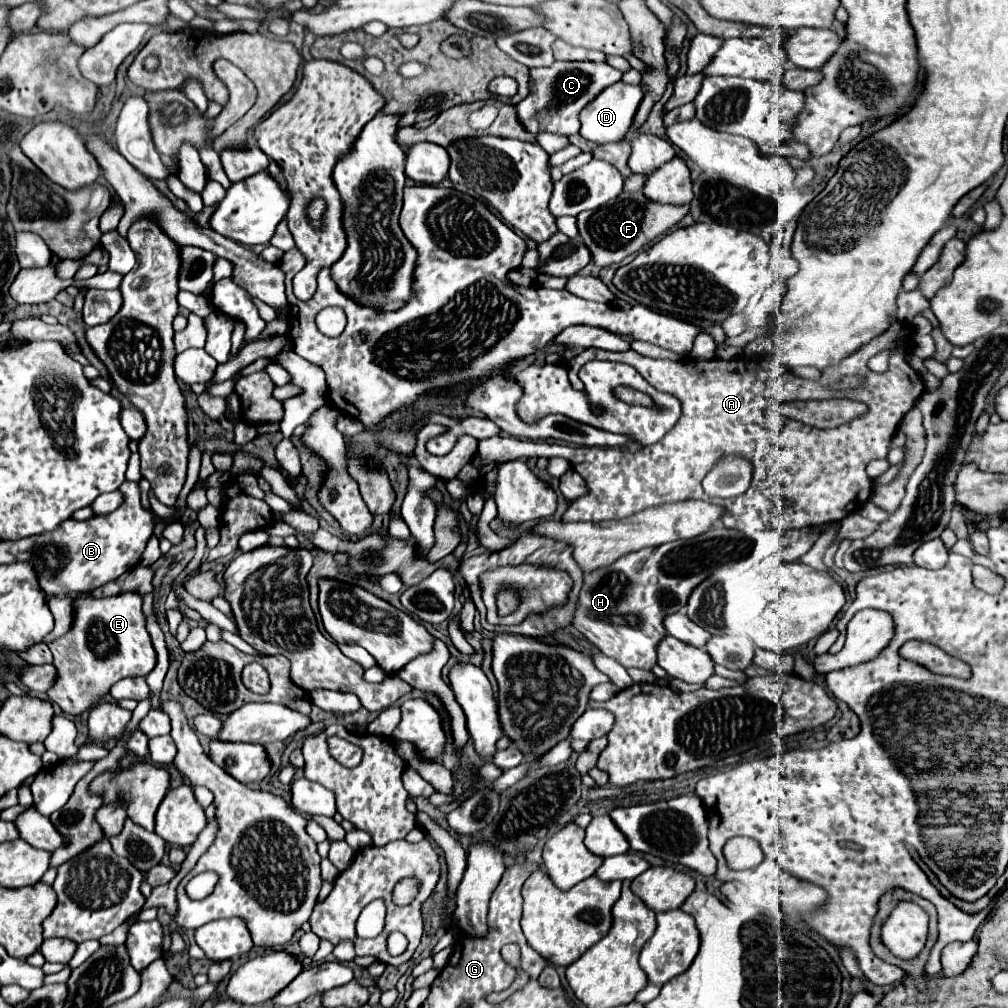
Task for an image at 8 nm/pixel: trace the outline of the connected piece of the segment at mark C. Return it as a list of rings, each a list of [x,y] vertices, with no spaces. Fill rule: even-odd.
[[[555,61],[551,67],[531,69],[531,93],[517,105],[519,123],[527,133],[539,135],[541,131],[571,137],[579,131],[579,111],[595,99],[605,87],[621,79],[621,71],[607,63],[579,63]]]

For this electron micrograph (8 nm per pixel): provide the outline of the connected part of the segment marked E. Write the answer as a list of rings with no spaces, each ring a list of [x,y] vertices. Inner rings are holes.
[[[133,591],[101,599],[95,599],[91,593],[83,593],[83,599],[75,599],[71,629],[49,643],[53,665],[61,671],[61,677],[47,695],[65,713],[81,715],[89,711],[109,693],[111,685],[125,677],[145,677],[155,667],[157,653],[145,627],[141,605],[143,597]]]

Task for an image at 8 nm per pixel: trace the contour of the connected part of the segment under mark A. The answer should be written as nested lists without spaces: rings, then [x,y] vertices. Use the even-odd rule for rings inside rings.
[[[895,323],[889,333],[883,333],[879,339],[873,339],[869,345],[865,345],[863,349],[859,349],[857,353],[853,353],[851,357],[847,357],[845,361],[841,361],[841,365],[837,367],[829,367],[823,371],[821,379],[817,383],[809,383],[803,381],[795,375],[791,375],[789,369],[781,369],[779,365],[773,365],[771,361],[749,361],[749,359],[735,359],[735,361],[719,361],[719,359],[711,359],[711,361],[667,361],[667,359],[651,359],[651,357],[643,357],[639,353],[635,353],[633,349],[625,351],[625,353],[611,353],[611,351],[601,351],[601,349],[585,349],[581,355],[577,355],[575,359],[571,359],[567,363],[569,369],[569,381],[577,391],[583,391],[583,383],[578,377],[579,370],[582,365],[590,359],[601,359],[629,363],[635,369],[639,369],[639,373],[643,375],[643,379],[649,381],[649,385],[653,385],[655,389],[661,389],[665,393],[671,393],[673,397],[677,397],[681,401],[681,417],[675,423],[675,427],[671,431],[667,431],[667,435],[641,449],[641,451],[621,451],[614,448],[600,447],[574,447],[561,443],[545,443],[545,441],[519,441],[515,437],[489,437],[479,441],[479,449],[477,455],[473,457],[473,465],[479,463],[503,463],[503,461],[513,461],[519,457],[563,457],[567,459],[573,469],[585,479],[589,493],[583,495],[581,499],[573,501],[569,505],[569,509],[565,511],[565,515],[561,519],[565,521],[605,521],[605,519],[623,519],[629,517],[641,509],[647,507],[657,507],[657,505],[665,505],[665,503],[673,503],[673,501],[681,501],[681,499],[705,499],[709,503],[721,505],[725,507],[729,513],[733,513],[735,519],[739,519],[745,525],[759,525],[759,527],[767,527],[769,529],[769,521],[771,517],[777,519],[777,531],[787,531],[787,529],[803,529],[803,527],[815,527],[815,525],[825,525],[825,523],[833,523],[833,521],[841,521],[843,517],[847,517],[847,513],[853,513],[855,509],[859,509],[871,495],[871,479],[865,473],[865,467],[871,459],[885,459],[889,453],[889,441],[901,421],[901,417],[913,407],[913,403],[917,401],[917,397],[923,393],[923,381],[921,377],[915,373],[915,369],[909,367],[909,363],[905,361],[905,351],[909,351],[911,347],[911,337],[909,337],[909,327],[903,323]],[[893,341],[901,341],[903,349],[899,349],[895,355],[891,355],[889,359],[889,371],[883,375],[877,375],[873,371],[867,369],[867,361],[879,353],[885,347],[891,347]],[[839,379],[843,379],[839,385],[835,385],[837,389],[827,389],[827,383],[837,383]],[[799,399],[855,399],[855,401],[865,401],[869,405],[869,413],[865,417],[859,417],[851,423],[845,423],[837,429],[815,429],[785,417],[777,417],[777,419],[767,419],[765,417],[765,407],[775,405],[775,403],[783,403],[783,401],[799,401]],[[727,453],[735,453],[735,455],[743,455],[753,463],[753,481],[751,487],[733,499],[717,499],[717,497],[709,497],[705,495],[701,481],[703,477],[711,471],[711,465],[715,465],[715,461]],[[777,457],[791,457],[791,459],[783,459],[783,465],[777,469]],[[777,499],[783,499],[787,505],[783,511],[777,511]]]

